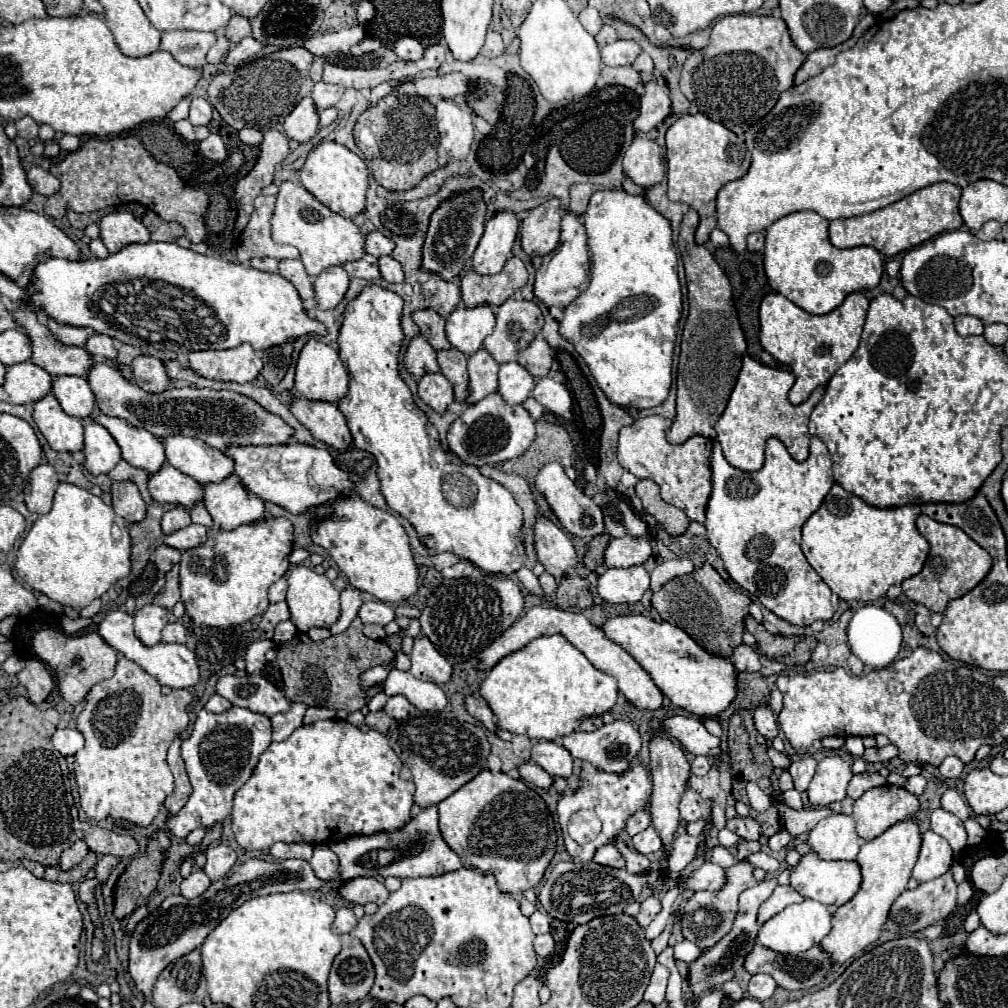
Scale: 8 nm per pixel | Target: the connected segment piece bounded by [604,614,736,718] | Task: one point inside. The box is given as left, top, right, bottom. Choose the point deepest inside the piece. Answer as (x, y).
(702, 684)

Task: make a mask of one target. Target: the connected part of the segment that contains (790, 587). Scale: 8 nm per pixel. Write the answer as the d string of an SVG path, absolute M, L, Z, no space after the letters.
M812 436L810 456L804 462L796 462L786 446L778 438L770 438L766 444L766 462L756 472L744 472L730 466L722 454L718 440L714 440L714 450L710 454L712 468L712 494L706 508L706 538L718 550L726 572L730 578L750 592L762 606L774 612L778 618L792 622L796 626L810 626L814 620L830 620L834 616L834 606L830 602L828 584L814 572L800 550L800 528L804 522L820 508L824 496L830 492L834 484L832 476L832 460L826 444Z

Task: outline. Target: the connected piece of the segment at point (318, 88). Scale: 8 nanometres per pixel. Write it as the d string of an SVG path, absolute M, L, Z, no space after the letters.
M316 82L312 90L312 100L316 102L318 108L330 108L336 106L336 102L342 98L344 86L340 84L326 84L326 82Z

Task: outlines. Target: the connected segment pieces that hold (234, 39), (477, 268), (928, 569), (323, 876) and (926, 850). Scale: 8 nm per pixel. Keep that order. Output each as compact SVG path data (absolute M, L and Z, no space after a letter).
M234 14L226 26L226 38L232 42L232 44L238 44L244 36L250 36L252 30L250 30L250 20L244 18L244 16L238 16Z
M498 212L494 218L490 218L472 256L472 270L480 276L498 274L510 258L516 234L518 220L514 212Z
M920 514L916 518L916 528L928 540L930 554L928 554L928 560L926 560L922 572L912 576L912 578L908 578L908 580L904 580L902 588L904 588L904 594L910 600L914 600L918 604L924 604L932 612L942 614L950 600L960 598L966 592L970 592L990 572L992 558L982 546L978 546L960 528L936 522L930 516L926 516L926 514Z
M328 846L314 850L314 856L312 856L312 860L310 860L310 866L312 866L314 874L316 874L320 880L330 882L330 880L336 880L336 878L340 876L340 872L338 872L338 866L340 866L338 856L336 856Z
M932 830L922 834L918 862L912 870L912 878L918 882L928 882L942 876L952 864L952 848L950 844Z

